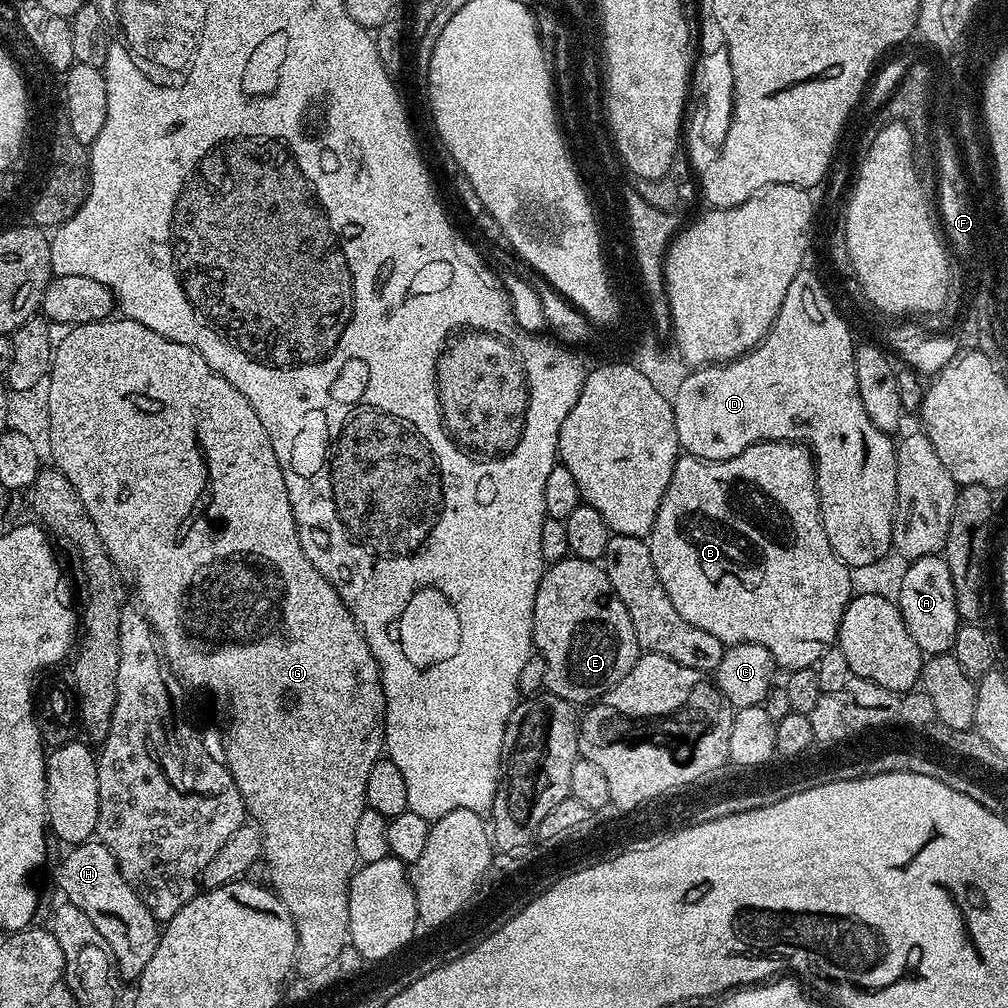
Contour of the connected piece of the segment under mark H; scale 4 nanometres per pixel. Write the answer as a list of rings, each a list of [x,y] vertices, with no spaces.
[[[85,842],[75,845],[60,861],[58,869],[63,899],[78,906],[78,910],[94,922],[98,934],[106,938],[106,946],[110,946],[110,954],[114,954],[121,981],[139,981],[142,970],[146,970],[150,958],[154,958],[154,950],[158,950],[162,928],[142,898],[138,898],[126,878],[122,878],[114,854],[110,854],[105,844]]]

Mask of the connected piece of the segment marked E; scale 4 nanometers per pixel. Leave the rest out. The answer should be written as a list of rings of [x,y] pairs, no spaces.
[[[569,558],[545,567],[534,598],[532,642],[548,667],[544,688],[551,695],[569,700],[573,706],[584,706],[599,700],[618,682],[622,682],[626,674],[630,674],[637,658],[642,655],[638,634],[634,634],[634,622],[630,622],[630,614],[626,614],[622,598],[614,594],[610,578],[606,578],[603,567],[594,560]]]

